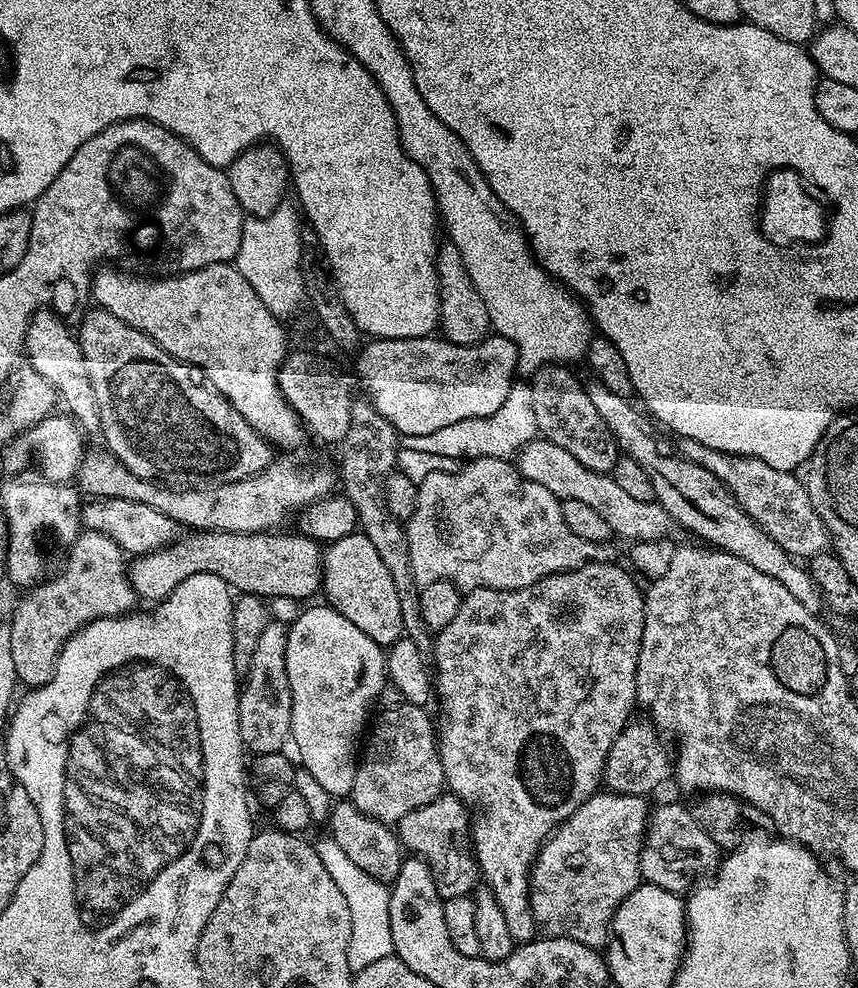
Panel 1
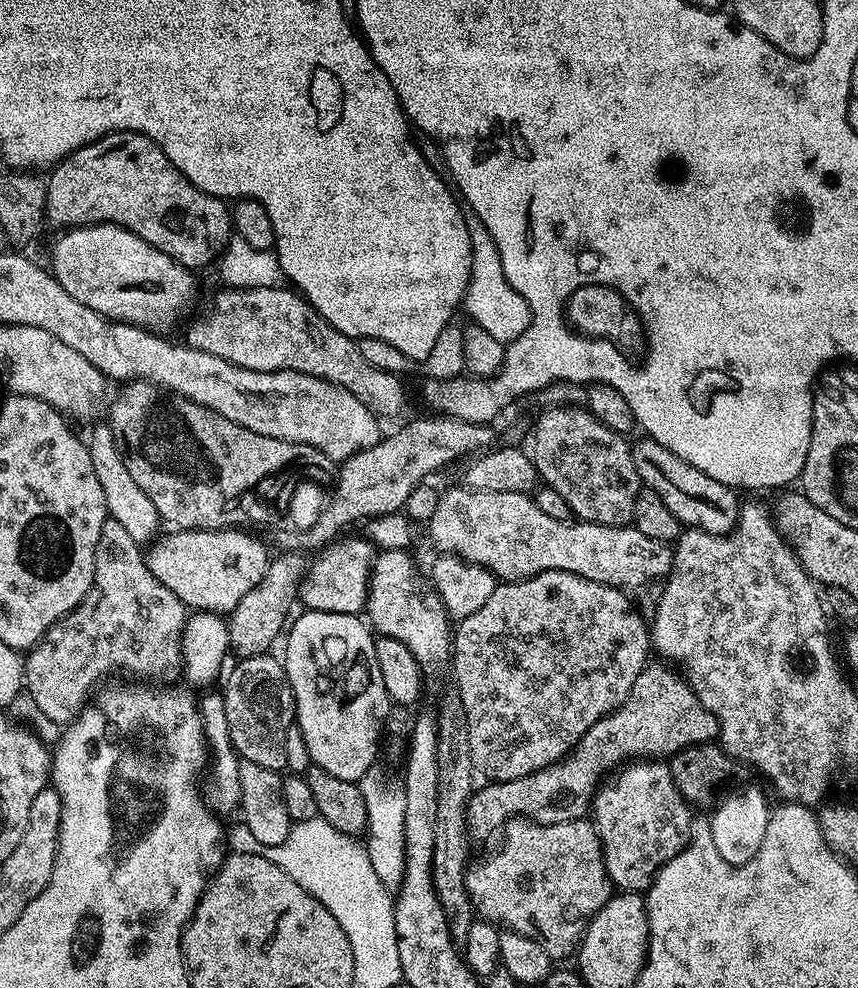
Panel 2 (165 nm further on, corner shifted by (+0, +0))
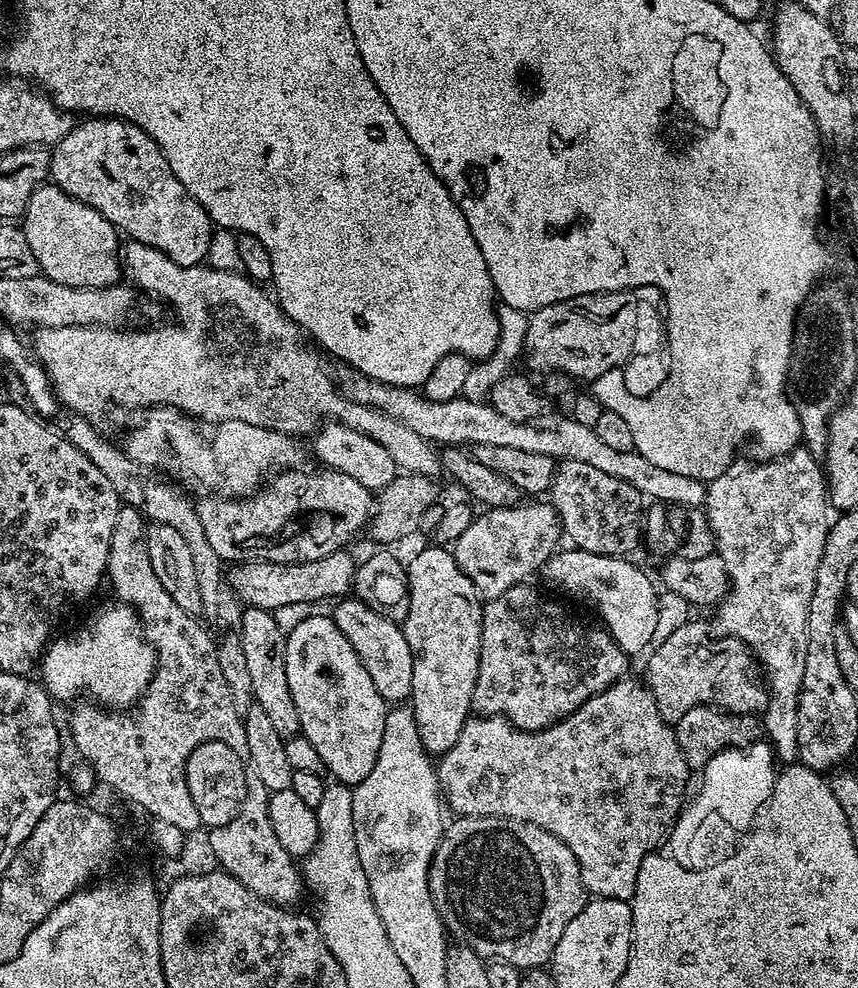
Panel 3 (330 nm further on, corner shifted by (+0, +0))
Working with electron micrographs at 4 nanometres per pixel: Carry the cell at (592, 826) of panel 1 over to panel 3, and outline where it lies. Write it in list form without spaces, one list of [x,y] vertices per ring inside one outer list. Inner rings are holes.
[[[462,816],[453,819],[453,821],[453,824],[451,821],[445,827],[444,836],[440,840],[440,845],[434,854],[432,865],[428,871],[430,894],[434,898],[434,906],[442,918],[445,929],[457,941],[466,941],[485,962],[501,960],[502,962],[510,962],[510,966],[521,970],[547,965],[554,954],[554,946],[558,946],[558,938],[562,938],[562,933],[566,930],[566,926],[570,926],[570,921],[584,909],[586,903],[582,874],[574,854],[570,854],[570,846],[566,846],[566,842],[554,838],[554,834],[550,834],[538,826],[527,824],[521,820],[508,820],[504,816]]]

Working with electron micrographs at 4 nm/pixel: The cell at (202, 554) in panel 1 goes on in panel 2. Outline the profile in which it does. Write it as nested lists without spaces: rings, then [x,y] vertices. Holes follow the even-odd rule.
[[[367,538],[343,540],[327,545],[317,555],[321,556],[308,565],[304,581],[300,583],[298,599],[309,612],[355,616],[365,611],[368,603],[368,583],[372,580],[372,561],[376,559],[378,552]]]

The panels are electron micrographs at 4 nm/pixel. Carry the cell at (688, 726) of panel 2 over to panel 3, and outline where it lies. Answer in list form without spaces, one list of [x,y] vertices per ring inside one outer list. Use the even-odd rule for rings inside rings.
[[[690,618],[678,626],[666,642],[655,645],[647,653],[648,665],[644,668],[642,679],[664,720],[680,720],[686,710],[694,710],[694,706],[703,704],[747,716],[762,714],[768,708],[768,689],[758,675],[752,653],[732,636],[715,635],[708,633],[702,621]]]

